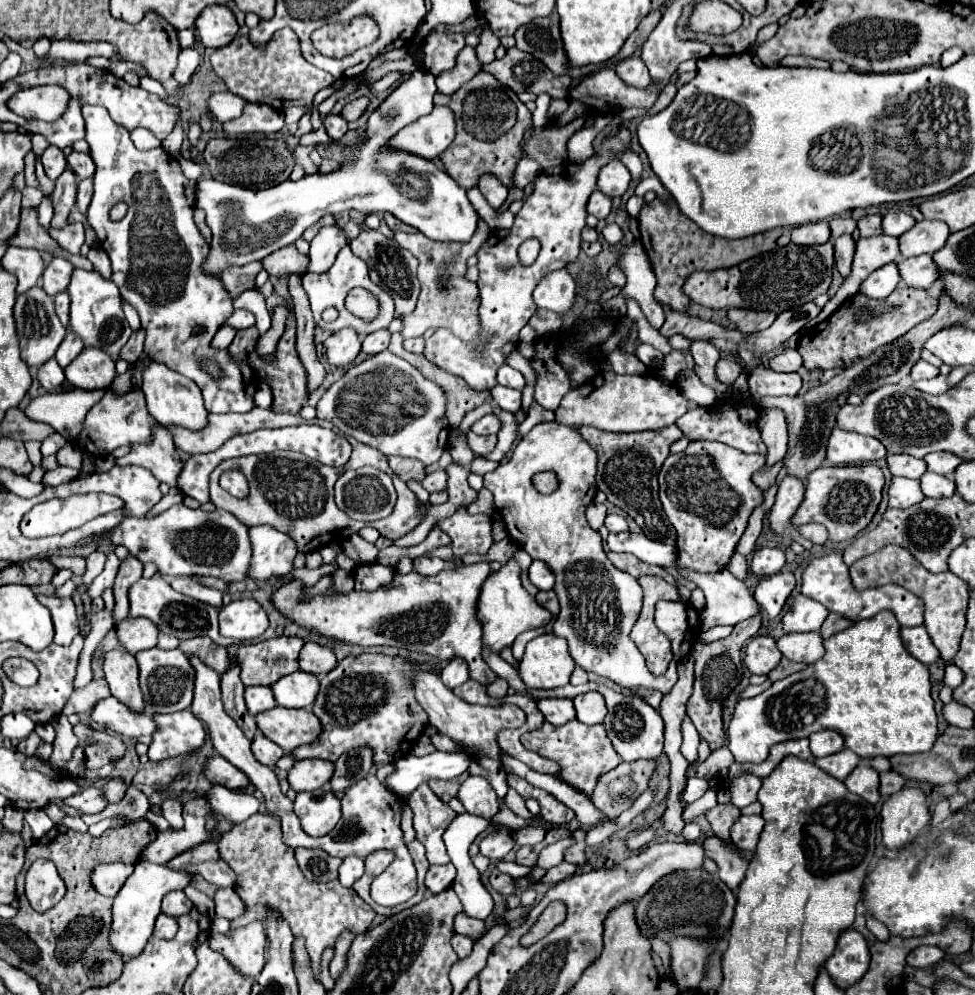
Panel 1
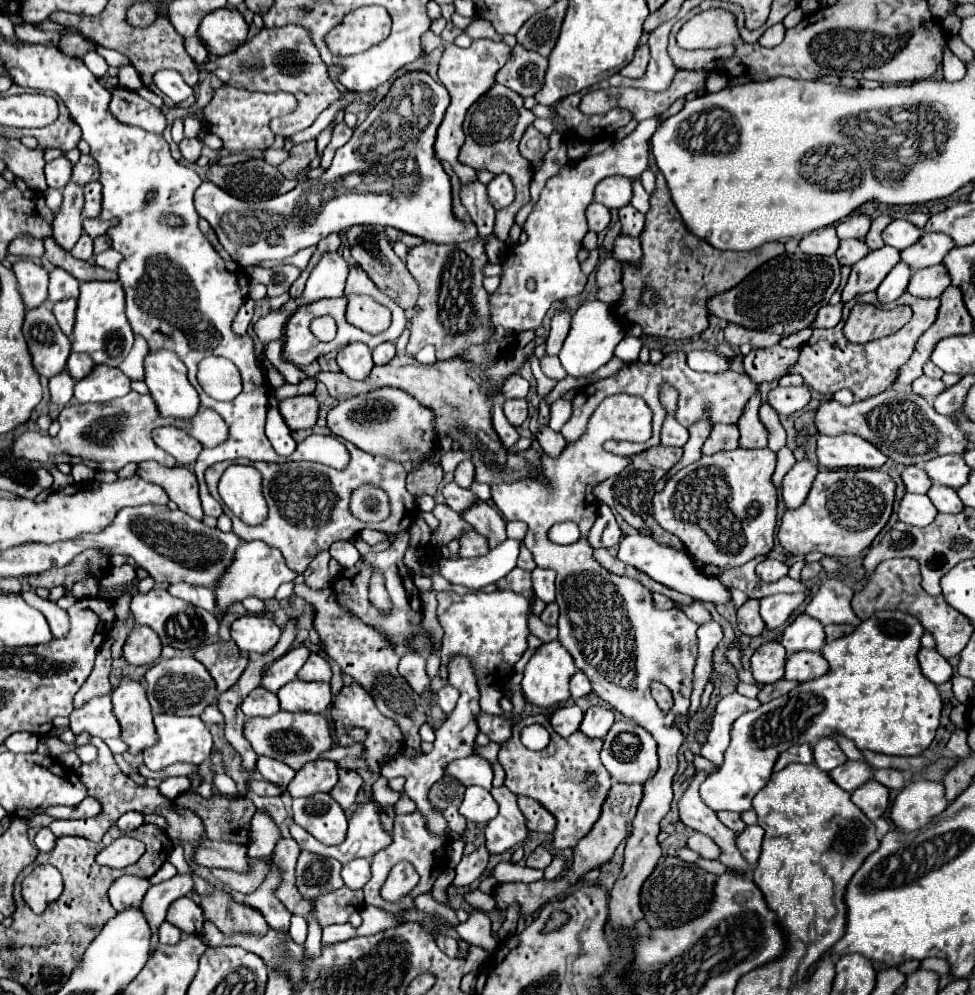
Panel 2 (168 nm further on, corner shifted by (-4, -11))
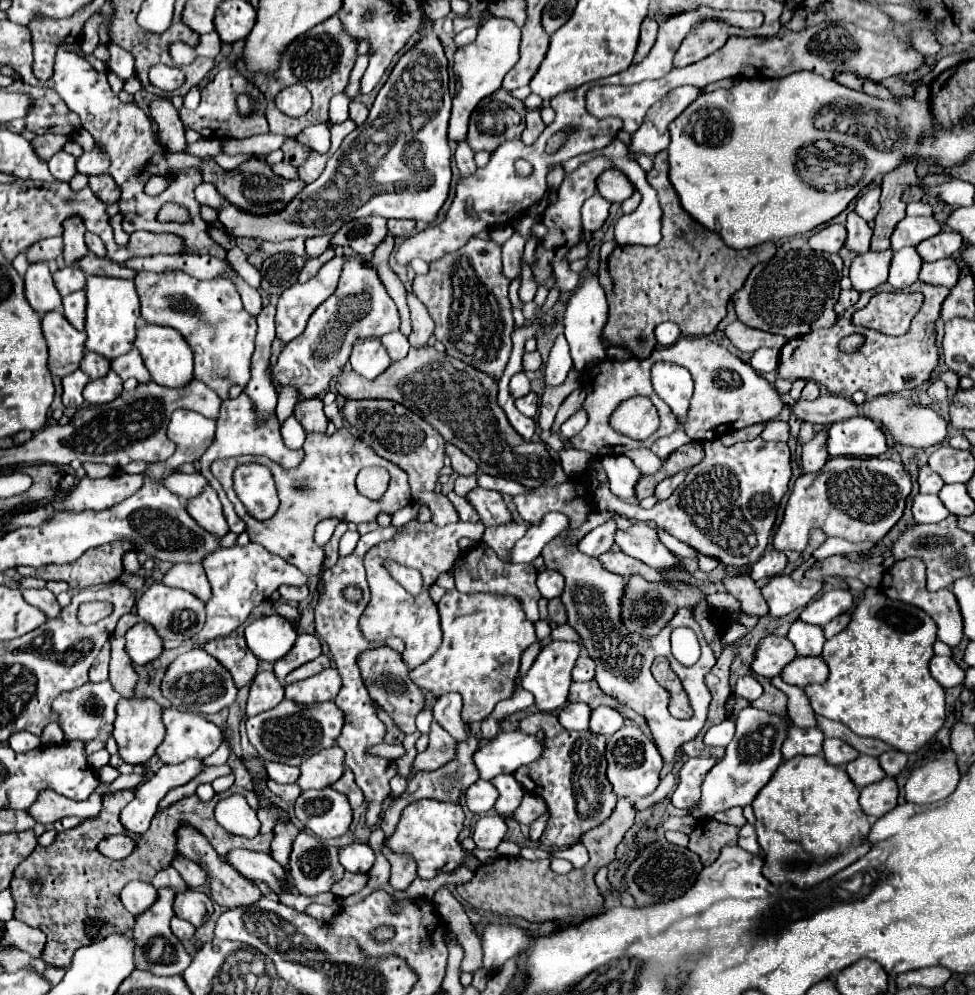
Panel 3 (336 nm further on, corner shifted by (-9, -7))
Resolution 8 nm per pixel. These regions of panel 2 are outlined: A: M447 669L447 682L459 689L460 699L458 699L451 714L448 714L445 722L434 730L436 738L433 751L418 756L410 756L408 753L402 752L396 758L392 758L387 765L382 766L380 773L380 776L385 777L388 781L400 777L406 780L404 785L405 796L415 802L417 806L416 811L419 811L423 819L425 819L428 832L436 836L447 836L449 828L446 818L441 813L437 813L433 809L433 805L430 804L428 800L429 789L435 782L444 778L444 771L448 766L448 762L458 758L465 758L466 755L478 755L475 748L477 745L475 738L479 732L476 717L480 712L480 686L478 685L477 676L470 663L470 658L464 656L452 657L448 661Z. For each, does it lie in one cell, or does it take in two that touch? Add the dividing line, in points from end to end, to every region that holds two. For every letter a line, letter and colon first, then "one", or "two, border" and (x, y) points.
A: one

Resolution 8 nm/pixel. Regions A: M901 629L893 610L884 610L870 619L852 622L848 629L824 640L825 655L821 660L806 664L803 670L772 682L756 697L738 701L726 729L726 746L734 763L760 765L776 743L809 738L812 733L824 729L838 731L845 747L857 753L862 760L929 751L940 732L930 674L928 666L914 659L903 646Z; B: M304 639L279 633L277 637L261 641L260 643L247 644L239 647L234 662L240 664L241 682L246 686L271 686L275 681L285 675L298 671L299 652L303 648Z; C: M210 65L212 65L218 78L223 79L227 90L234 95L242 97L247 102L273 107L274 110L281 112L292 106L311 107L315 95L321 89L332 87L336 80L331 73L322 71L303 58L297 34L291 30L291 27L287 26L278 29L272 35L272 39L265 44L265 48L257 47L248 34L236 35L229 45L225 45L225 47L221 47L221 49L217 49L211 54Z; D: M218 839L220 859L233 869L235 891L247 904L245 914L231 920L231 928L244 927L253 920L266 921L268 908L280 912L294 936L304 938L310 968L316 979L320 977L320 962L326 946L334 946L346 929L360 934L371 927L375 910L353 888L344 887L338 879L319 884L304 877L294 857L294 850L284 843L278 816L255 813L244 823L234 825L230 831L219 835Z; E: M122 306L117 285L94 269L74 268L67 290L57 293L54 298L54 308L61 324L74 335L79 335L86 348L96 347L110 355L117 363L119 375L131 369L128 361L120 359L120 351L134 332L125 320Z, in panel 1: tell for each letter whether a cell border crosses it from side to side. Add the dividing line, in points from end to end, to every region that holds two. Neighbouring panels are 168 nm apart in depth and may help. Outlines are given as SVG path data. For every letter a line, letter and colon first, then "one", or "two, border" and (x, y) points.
A: one
B: one
C: one
D: one
E: two, border (67, 290), (69, 298), (68, 327)

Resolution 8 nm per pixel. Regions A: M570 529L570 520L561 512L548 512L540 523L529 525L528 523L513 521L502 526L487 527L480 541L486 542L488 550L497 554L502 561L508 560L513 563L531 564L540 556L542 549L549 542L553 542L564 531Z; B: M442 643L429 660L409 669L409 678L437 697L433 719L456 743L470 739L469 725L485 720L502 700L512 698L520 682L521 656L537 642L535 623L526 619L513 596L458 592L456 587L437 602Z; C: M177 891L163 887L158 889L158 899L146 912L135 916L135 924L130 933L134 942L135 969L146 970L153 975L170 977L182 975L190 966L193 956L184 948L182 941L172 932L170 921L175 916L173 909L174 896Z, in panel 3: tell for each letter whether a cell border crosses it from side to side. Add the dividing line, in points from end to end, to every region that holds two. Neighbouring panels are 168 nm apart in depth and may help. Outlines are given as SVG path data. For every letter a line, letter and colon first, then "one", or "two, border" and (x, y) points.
A: two, border (529, 525), (525, 533), (510, 550), (510, 560)
B: two, border (437, 698), (449, 691), (456, 692), (462, 701), (462, 719), (468, 725)
C: one

